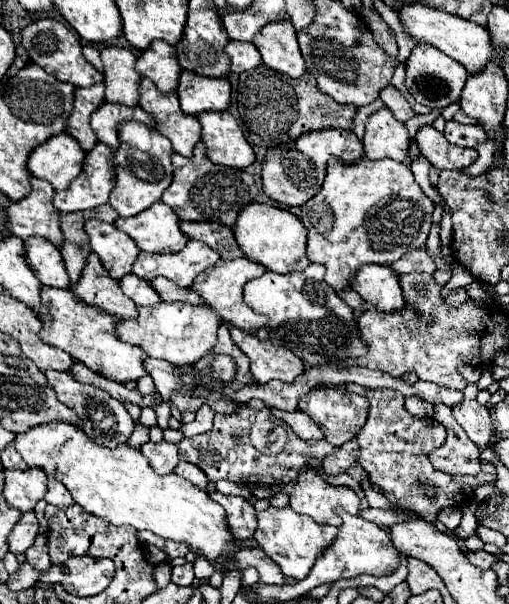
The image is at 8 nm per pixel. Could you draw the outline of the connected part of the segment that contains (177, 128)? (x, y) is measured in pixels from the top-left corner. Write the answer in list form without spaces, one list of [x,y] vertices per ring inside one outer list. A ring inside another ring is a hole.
[[[141,79],[139,105],[155,117],[157,131],[173,143],[175,153],[193,157],[193,149],[201,141],[201,125],[197,117],[181,111],[175,93],[159,93],[151,79]]]

